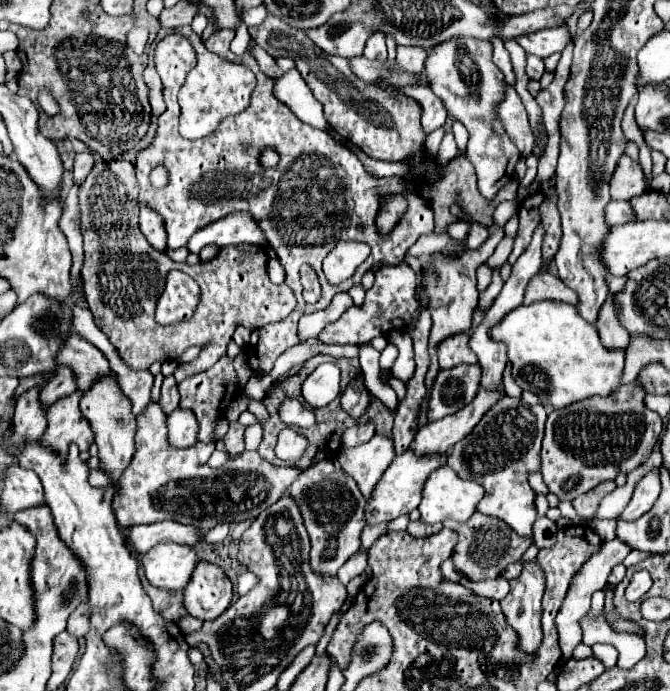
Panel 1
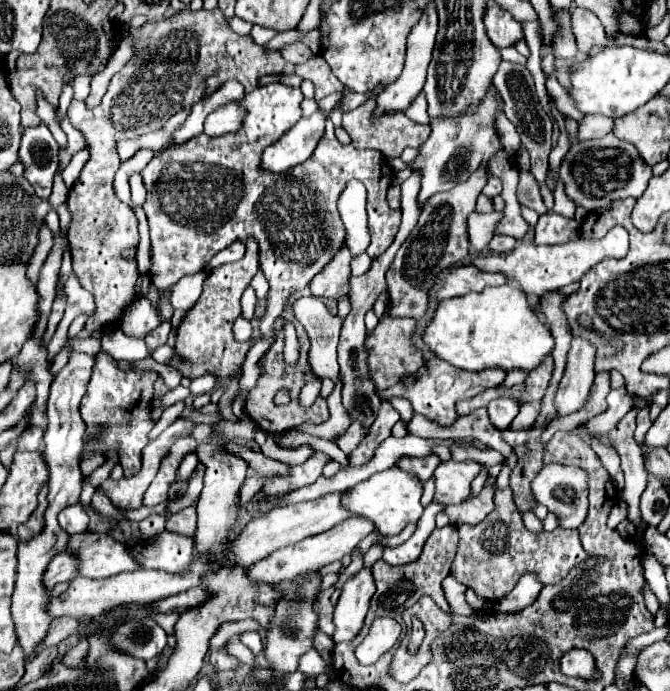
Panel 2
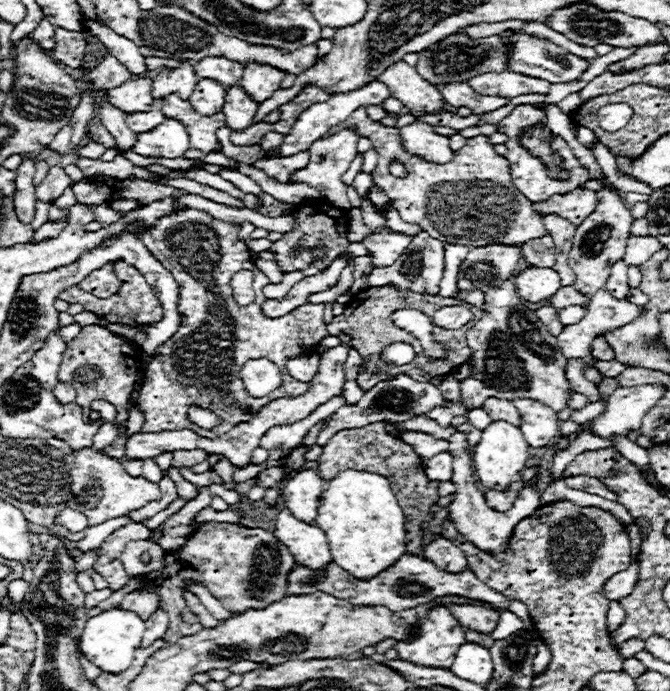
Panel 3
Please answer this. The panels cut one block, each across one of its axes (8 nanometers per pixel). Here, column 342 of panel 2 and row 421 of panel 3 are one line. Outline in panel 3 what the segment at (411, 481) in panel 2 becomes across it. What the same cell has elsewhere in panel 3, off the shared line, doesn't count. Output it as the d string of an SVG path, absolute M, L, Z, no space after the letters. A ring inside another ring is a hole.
M504 420L492 422L490 426L486 426L482 430L482 438L474 446L474 452L472 452L476 478L480 480L482 486L488 486L490 490L506 490L506 486L510 482L518 480L520 472L526 468L524 454L528 458L528 448L530 446L528 446L528 442L518 426L512 426L510 422L504 422ZM524 448L526 448L526 452L524 452Z

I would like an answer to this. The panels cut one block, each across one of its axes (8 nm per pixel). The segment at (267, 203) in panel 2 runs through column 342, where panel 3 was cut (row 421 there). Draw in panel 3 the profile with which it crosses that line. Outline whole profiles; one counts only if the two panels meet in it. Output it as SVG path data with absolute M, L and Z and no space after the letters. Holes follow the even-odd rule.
M184 208L180 212L172 212L162 216L152 228L140 228L136 230L136 236L140 238L140 242L152 252L152 256L162 262L162 266L166 266L166 270L170 270L176 278L176 282L180 284L180 300L178 300L178 310L182 316L182 324L178 328L178 332L162 346L156 350L154 360L148 364L148 368L144 370L144 380L140 384L138 390L138 406L144 412L144 426L142 432L160 432L160 430L192 430L198 436L204 438L218 438L220 434L228 432L236 422L248 422L254 414L258 414L258 410L262 406L266 406L270 400L276 400L280 396L298 396L306 392L306 382L298 382L294 380L286 368L284 362L288 358L296 358L302 356L304 352L308 352L312 346L310 344L318 344L324 336L328 336L328 330L324 326L324 304L307 303L292 312L280 318L264 318L260 306L264 302L264 294L262 288L270 282L254 264L254 260L248 254L248 248L244 244L244 240L236 240L240 232L238 224L230 224L230 222L222 222L212 218L206 212L194 210L194 208ZM240 270L252 270L254 276L260 278L260 284L256 288L256 300L248 306L238 306L232 298L232 288L230 288L230 278L232 274L240 272ZM250 358L268 358L274 364L278 364L282 376L286 378L286 386L280 386L278 390L270 392L264 398L252 398L250 394L246 394L242 378L240 378L240 368L244 366L246 360ZM190 404L198 404L202 408L208 408L212 412L216 412L224 424L212 428L212 430L202 430L196 424L192 424L190 420L186 420L186 410Z

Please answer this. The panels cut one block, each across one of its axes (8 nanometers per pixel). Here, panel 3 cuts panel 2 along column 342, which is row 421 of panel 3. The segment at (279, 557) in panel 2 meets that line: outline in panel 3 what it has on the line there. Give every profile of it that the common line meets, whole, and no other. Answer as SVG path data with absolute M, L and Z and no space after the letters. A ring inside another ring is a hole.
M514 398L512 402L520 414L520 430L526 442L530 442L532 448L550 446L558 436L556 412L544 406L542 402L530 398Z

